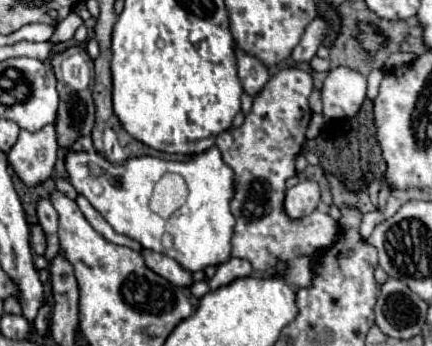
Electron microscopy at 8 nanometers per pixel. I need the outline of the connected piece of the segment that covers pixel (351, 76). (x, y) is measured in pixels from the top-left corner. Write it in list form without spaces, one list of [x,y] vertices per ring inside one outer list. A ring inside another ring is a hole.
[[[334,67],[320,93],[324,105],[322,117],[326,123],[332,119],[350,119],[366,99],[366,77],[348,67]]]

